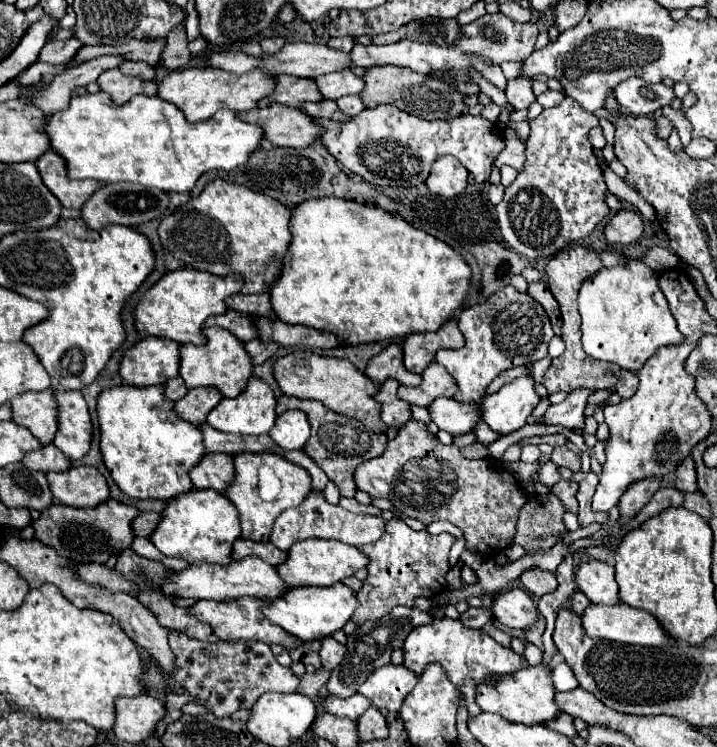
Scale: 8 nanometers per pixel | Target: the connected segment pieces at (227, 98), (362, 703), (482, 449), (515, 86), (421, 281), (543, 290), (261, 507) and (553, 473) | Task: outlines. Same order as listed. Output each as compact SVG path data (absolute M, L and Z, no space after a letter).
M211 66L183 68L171 72L159 82L159 96L183 110L189 122L203 122L209 120L219 108L231 108L237 112L257 108L257 102L273 92L273 80L275 76L269 76L269 72L261 72L259 68L247 74L233 74Z
M353 694L349 698L335 698L335 696L327 696L323 702L323 708L329 714L335 716L347 716L351 720L357 720L357 716L361 716L361 712L365 712L365 708L369 708L369 700L365 700L365 696L361 694Z
M473 444L473 446L467 446L467 448L461 448L461 454L463 454L465 458L479 460L479 458L487 458L487 456L489 456L489 450L487 450L487 446L483 446L483 444Z
M515 78L515 80L509 80L507 82L507 88L505 88L505 94L507 94L507 100L509 104L515 108L515 110L521 110L521 108L529 108L537 98L531 90L531 80L527 78Z
M315 198L293 208L291 216L293 240L283 260L283 272L271 288L271 304L287 324L327 330L341 342L355 346L415 332L435 332L449 318L453 320L467 298L471 268L465 258L397 214L353 200Z
M535 282L535 284L529 284L529 290L527 290L529 296L533 296L547 312L547 316L551 318L551 324L553 324L553 332L555 336L561 336L561 312L559 312L559 304L557 300L553 298L553 294L549 292L549 286L545 282Z
M239 452L235 454L235 480L225 490L225 496L237 506L241 514L243 538L247 540L263 540L271 534L275 518L305 500L311 490L311 474L289 462L285 456L275 452Z
M553 460L545 462L545 464L541 466L541 470L539 470L539 480L541 480L541 484L545 484L545 486L549 486L549 488L551 488L555 482L559 482L559 480L561 480L559 466L557 466Z

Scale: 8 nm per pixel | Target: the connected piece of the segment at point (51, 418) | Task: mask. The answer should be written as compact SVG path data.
M55 388L43 392L23 392L11 400L13 422L31 430L31 434L41 442L53 442L59 426L59 412L55 400Z

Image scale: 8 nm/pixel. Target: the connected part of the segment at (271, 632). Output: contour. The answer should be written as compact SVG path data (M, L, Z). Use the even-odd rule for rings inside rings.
M239 598L239 600L233 600L233 602L221 602L221 604L217 604L215 600L199 600L195 606L191 606L191 612L199 620L209 622L213 632L221 640L227 640L227 642L233 642L233 640L261 640L269 646L279 644L287 652L291 652L295 648L301 648L303 646L301 640L297 640L295 636L289 636L289 632L285 632L283 628L277 628L275 624L269 624L269 620L265 620L265 616L261 616L263 606L265 606L263 600L259 600L259 598Z

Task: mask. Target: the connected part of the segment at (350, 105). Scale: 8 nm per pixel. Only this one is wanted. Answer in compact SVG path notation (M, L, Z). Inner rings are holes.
M343 96L341 100L337 100L337 106L343 114L349 116L357 116L361 110L365 110L365 104L359 100L359 96Z

